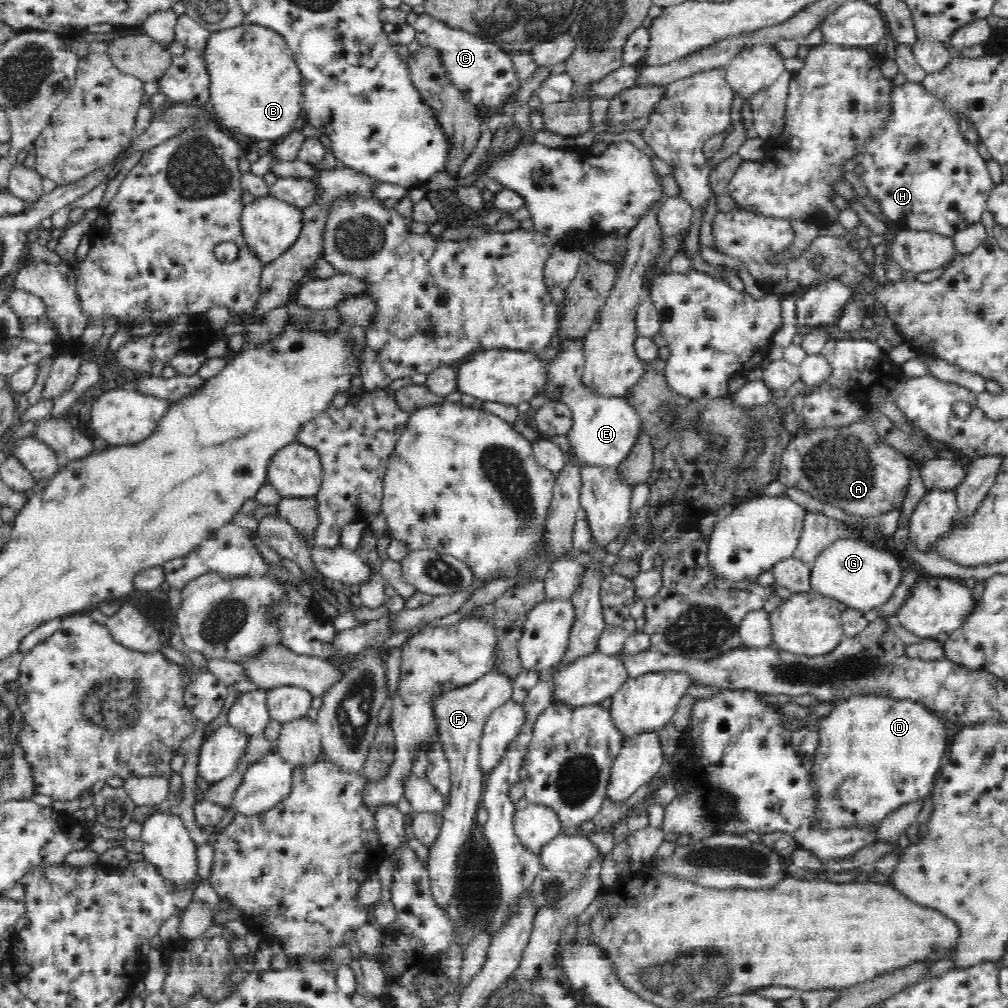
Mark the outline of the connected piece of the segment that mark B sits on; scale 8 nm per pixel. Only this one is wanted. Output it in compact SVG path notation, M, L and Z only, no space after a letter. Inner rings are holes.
M242 25L238 28L211 33L205 48L209 56L209 73L212 78L210 85L211 103L215 110L214 116L222 124L222 128L240 132L253 140L271 140L278 143L296 129L296 122L304 112L305 87L301 70L291 57L286 41L268 29L256 25Z

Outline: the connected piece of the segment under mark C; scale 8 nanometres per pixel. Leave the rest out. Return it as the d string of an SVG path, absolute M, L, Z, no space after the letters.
M426 13L414 16L408 15L408 24L414 28L416 44L419 50L432 50L439 57L446 80L462 95L462 100L474 108L491 106L502 110L510 100L510 94L516 92L521 79L514 68L513 50L505 49L497 43L486 42L486 39L467 33L466 31L451 29L426 16Z

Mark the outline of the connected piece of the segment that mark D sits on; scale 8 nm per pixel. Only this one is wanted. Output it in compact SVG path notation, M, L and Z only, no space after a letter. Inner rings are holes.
M858 697L854 700L838 702L831 714L821 720L821 727L818 732L820 734L820 745L814 755L818 762L816 786L822 792L822 805L825 808L825 826L842 826L866 822L880 823L882 819L885 819L892 812L896 812L898 808L906 806L906 803L921 802L930 797L941 773L942 758L948 752L948 734L946 734L944 722L936 715L930 713L928 709L922 707L922 705L910 704L910 701L894 701L886 698L882 700L882 697Z

